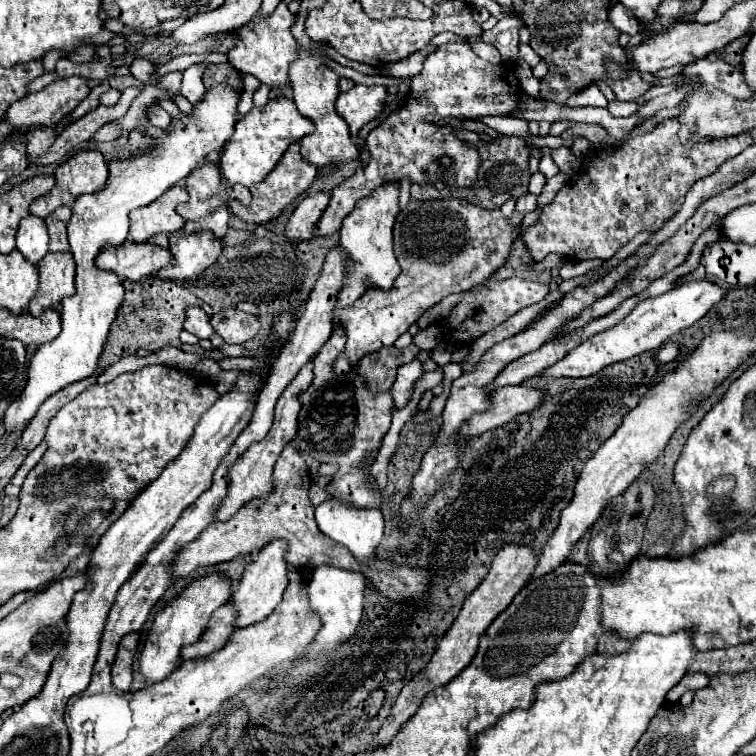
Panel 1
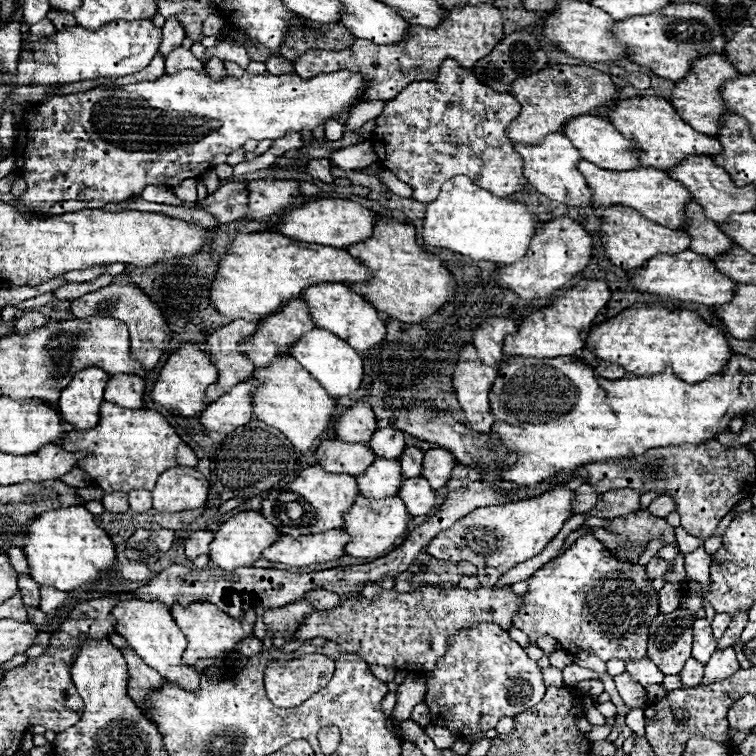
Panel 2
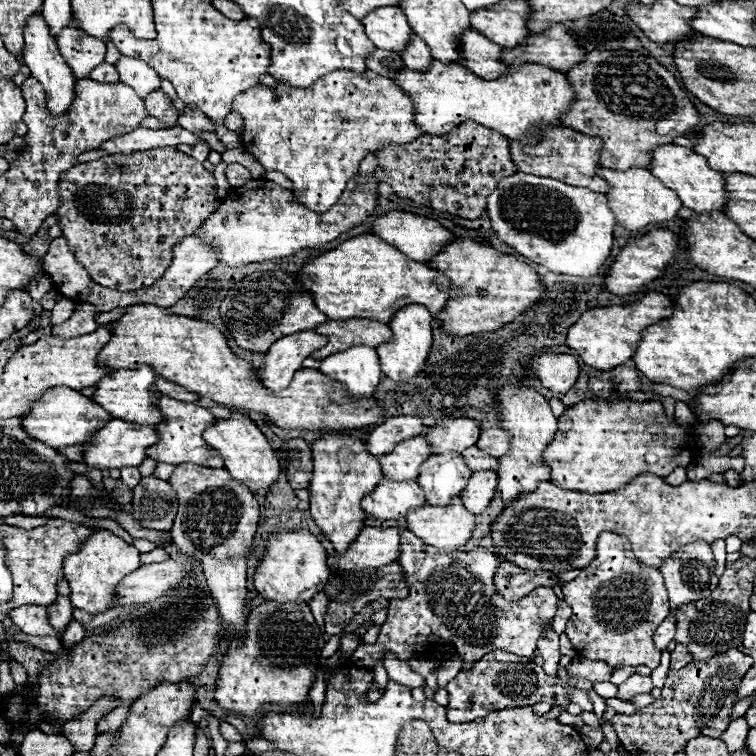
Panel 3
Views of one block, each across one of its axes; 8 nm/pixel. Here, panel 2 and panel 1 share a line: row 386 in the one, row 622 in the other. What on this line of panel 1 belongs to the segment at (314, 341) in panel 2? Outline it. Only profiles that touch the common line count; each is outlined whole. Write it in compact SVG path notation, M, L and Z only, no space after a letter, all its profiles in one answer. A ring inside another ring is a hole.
M320 566L314 570L312 580L310 580L310 588L308 588L308 596L310 596L310 606L322 618L322 630L316 634L314 642L308 644L306 652L298 660L312 658L324 650L334 650L336 646L344 644L356 632L356 628L360 624L360 616L362 616L364 590L366 590L366 578L358 572L340 570L334 566Z

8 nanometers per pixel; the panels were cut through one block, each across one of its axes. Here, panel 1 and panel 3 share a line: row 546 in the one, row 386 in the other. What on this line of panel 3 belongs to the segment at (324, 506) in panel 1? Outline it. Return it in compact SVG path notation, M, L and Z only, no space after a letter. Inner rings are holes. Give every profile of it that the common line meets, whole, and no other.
M356 346L320 362L324 376L346 384L352 396L372 396L380 382L380 362L374 348Z

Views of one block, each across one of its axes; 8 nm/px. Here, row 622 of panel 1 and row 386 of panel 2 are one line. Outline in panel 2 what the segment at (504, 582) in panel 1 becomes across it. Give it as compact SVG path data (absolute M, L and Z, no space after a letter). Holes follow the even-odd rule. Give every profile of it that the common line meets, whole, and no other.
M472 344L466 346L468 348L460 350L460 360L456 364L452 384L458 396L458 404L466 416L466 424L476 432L486 434L494 424L488 404L488 392L498 372L496 368L486 366L476 358L476 350Z

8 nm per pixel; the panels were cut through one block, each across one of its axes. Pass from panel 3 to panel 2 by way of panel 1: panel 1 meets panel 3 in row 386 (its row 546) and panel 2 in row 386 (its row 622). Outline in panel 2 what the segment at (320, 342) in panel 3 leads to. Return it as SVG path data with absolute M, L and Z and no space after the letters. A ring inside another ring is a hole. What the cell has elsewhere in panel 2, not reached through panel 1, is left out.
M240 382L236 388L220 396L212 402L200 416L200 424L208 432L230 434L238 426L244 426L252 418L252 392L256 390L256 382Z

